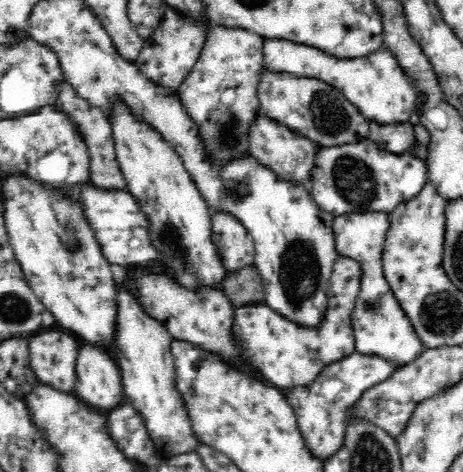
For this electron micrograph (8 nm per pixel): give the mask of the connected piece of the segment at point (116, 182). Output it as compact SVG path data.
M65 79L60 80L54 86L54 109L62 111L70 122L74 123L74 127L78 129L78 134L82 135L82 142L86 143L88 151L88 159L90 166L90 181L98 188L108 189L111 191L124 191L126 189L126 181L123 172L117 162L115 153L115 138L113 137L112 123L105 112L90 104L88 100L78 96L74 87Z

